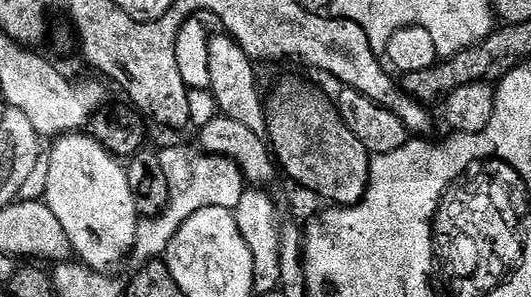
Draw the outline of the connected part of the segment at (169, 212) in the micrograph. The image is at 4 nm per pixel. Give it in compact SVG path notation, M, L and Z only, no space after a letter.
M172 145L158 153L162 173L168 180L169 203L158 215L141 218L137 222L136 243L131 254L133 260L137 259L137 264L143 265L167 256L170 241L181 225L198 213L198 209L226 208L234 211L244 196L246 180L236 162L192 147Z

